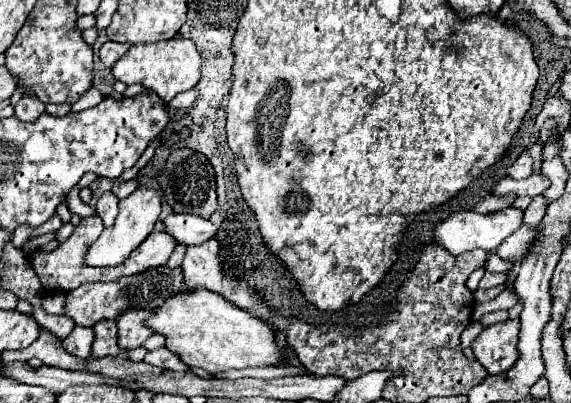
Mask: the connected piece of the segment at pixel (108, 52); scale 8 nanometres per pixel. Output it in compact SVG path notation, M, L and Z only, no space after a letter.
M104 42L102 44L102 48L100 48L100 60L104 62L104 66L106 68L112 68L114 66L114 62L116 60L120 60L126 52L130 50L130 44L126 44L126 42Z

